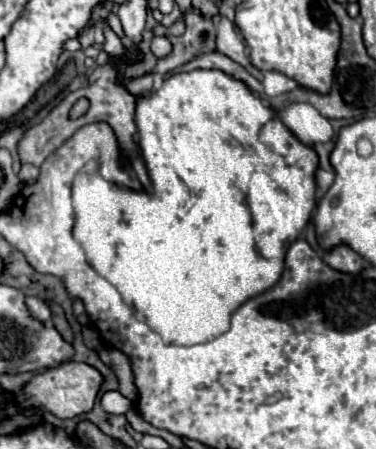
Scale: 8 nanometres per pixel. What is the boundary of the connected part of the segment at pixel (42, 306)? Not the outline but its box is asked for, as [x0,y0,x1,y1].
[26,296,52,322]

